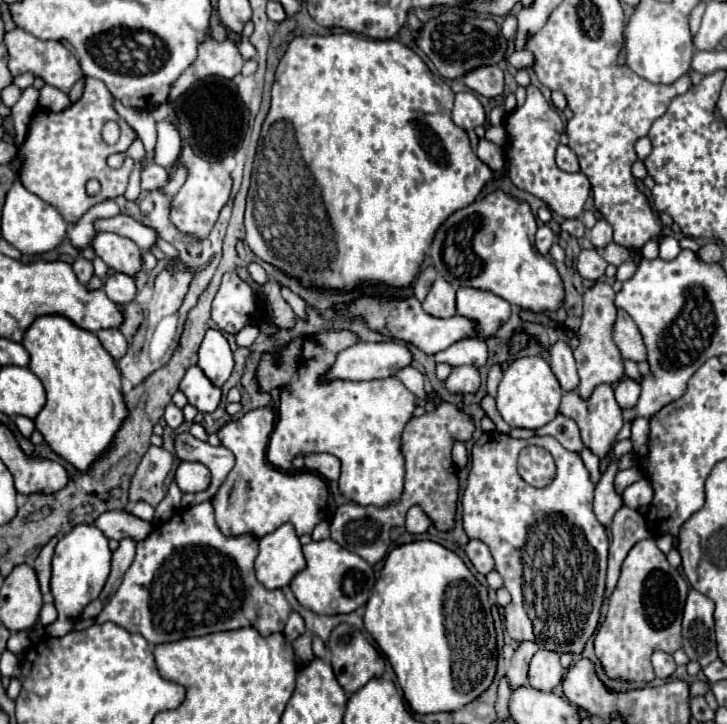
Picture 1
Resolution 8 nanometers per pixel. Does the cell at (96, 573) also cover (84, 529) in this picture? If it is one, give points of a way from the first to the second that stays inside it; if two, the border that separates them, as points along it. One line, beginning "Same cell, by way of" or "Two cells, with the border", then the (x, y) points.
Same cell, by way of (90, 551)

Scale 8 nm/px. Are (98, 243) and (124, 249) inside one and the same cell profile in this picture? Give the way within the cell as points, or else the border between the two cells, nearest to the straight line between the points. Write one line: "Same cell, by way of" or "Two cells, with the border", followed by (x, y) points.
Same cell, by way of (114, 255)

